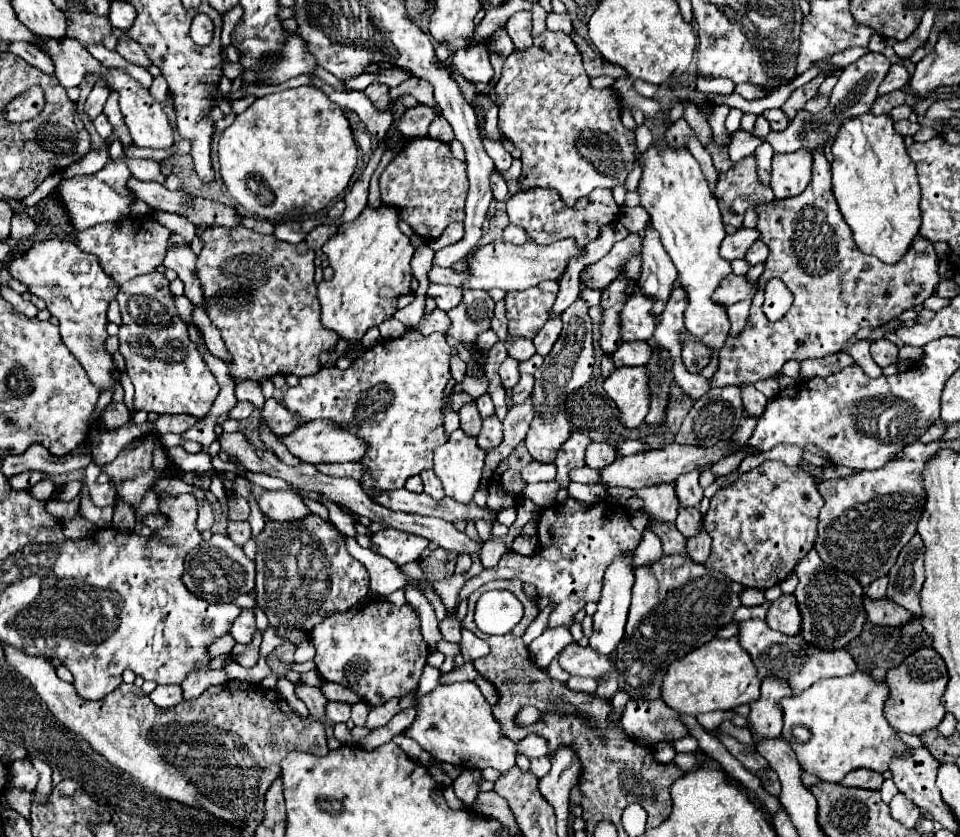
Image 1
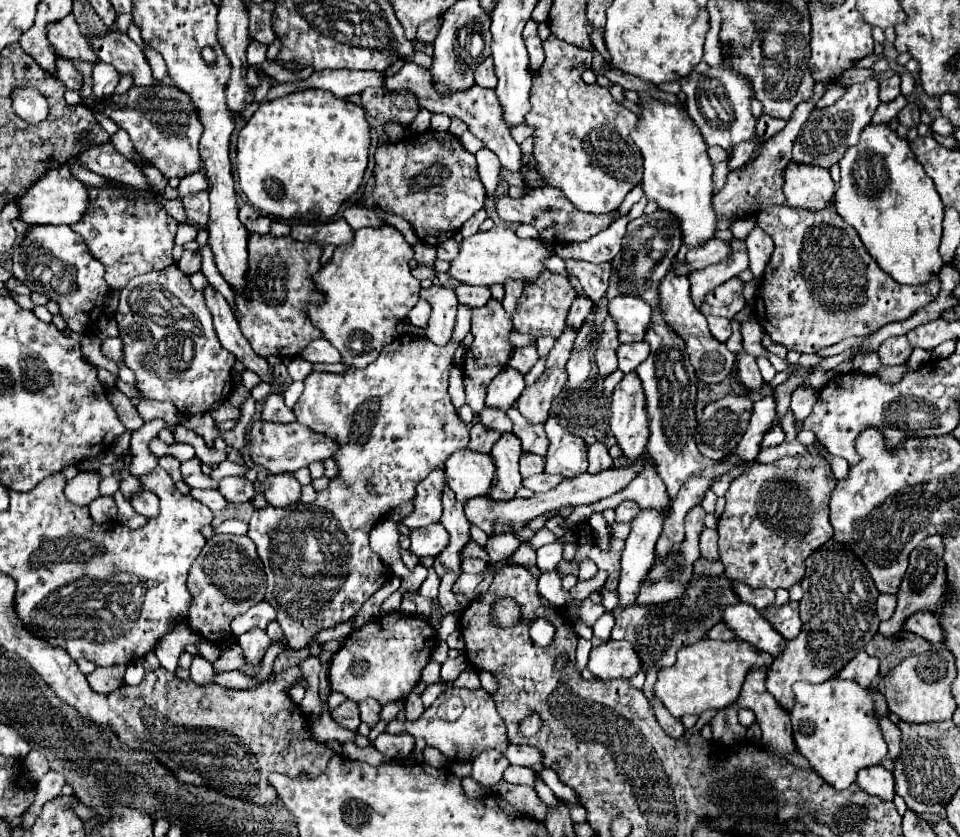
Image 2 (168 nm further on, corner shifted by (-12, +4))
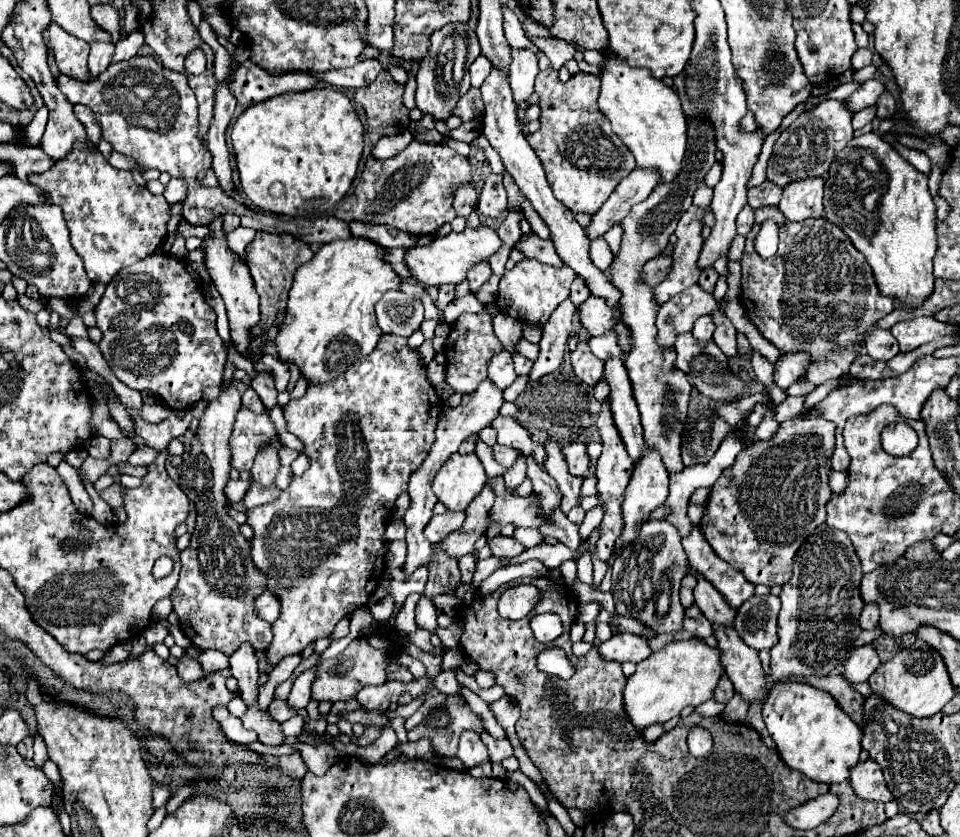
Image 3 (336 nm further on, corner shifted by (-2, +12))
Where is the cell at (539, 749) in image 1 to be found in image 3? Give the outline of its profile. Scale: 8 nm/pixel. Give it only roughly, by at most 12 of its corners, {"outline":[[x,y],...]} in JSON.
{"outline":[[484,732],[492,762],[502,762],[514,754],[506,738],[496,740]]}

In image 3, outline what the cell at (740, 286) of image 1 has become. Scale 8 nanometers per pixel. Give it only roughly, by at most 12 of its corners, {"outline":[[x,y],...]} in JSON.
{"outline":[[700,284],[664,302],[658,312],[658,344],[692,330],[718,310],[714,292]]}

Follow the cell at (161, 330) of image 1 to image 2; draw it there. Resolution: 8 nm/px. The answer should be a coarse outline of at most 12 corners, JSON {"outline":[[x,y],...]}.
{"outline":[[176,264],[136,276],[116,322],[136,388],[204,414],[232,352]]}

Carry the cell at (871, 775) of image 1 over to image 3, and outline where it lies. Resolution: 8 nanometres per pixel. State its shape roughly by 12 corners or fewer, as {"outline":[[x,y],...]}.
{"outline":[[874,760],[850,768],[850,784],[864,800],[894,798]]}

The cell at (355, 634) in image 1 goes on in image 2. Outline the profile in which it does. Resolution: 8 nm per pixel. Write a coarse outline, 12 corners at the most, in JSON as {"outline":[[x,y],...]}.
{"outline":[[380,616],[344,640],[330,688],[352,702],[406,700],[438,634]]}

